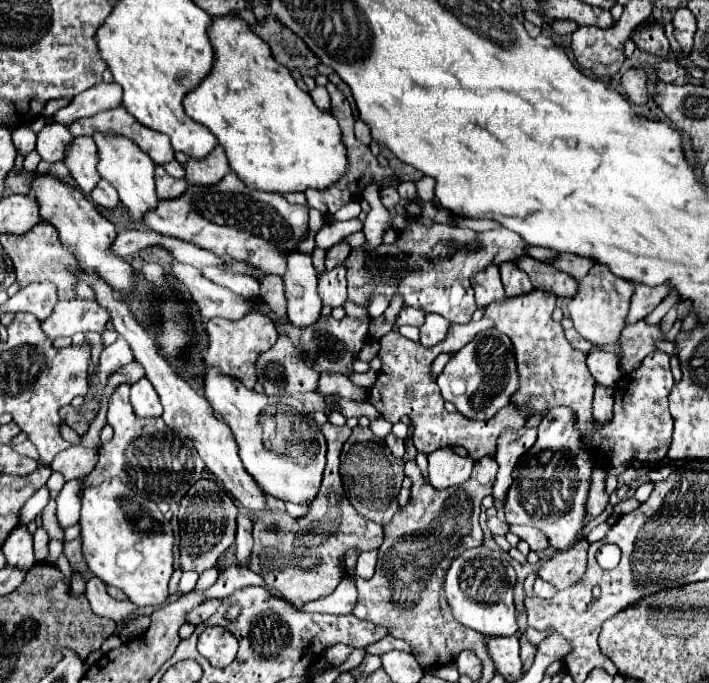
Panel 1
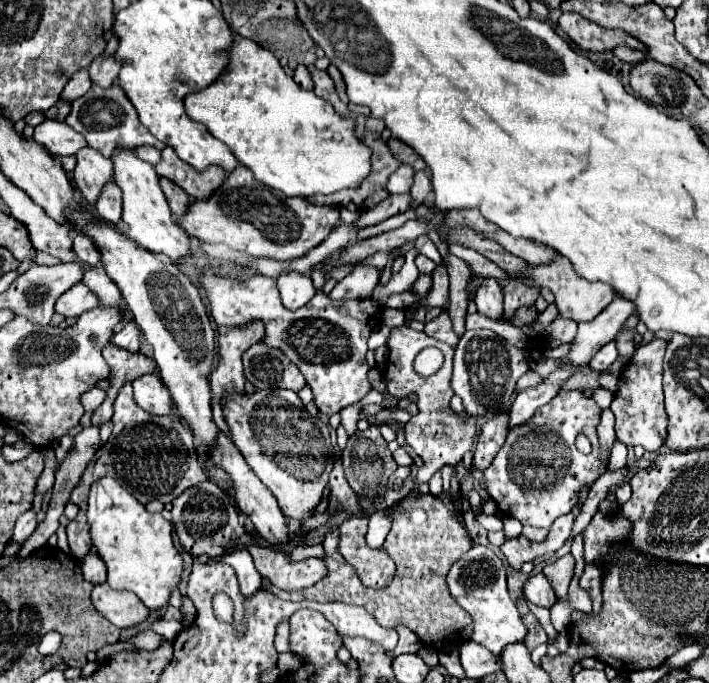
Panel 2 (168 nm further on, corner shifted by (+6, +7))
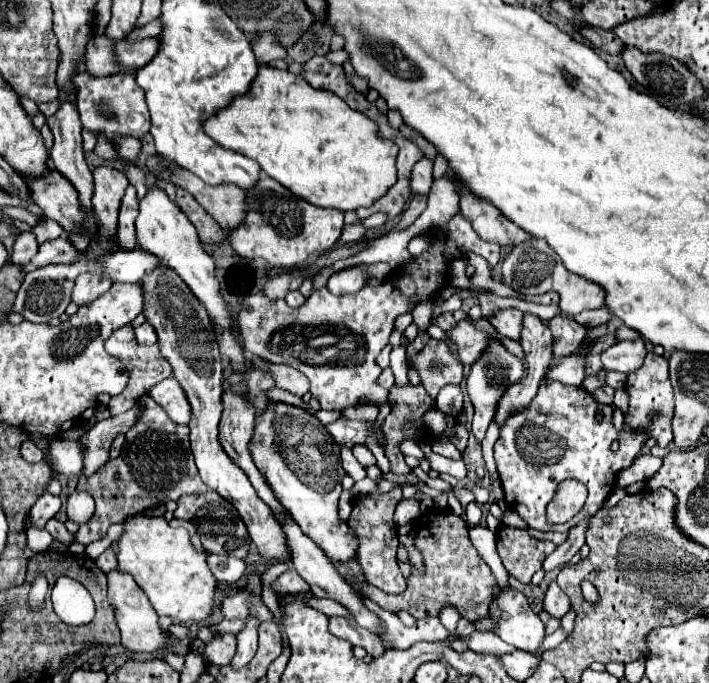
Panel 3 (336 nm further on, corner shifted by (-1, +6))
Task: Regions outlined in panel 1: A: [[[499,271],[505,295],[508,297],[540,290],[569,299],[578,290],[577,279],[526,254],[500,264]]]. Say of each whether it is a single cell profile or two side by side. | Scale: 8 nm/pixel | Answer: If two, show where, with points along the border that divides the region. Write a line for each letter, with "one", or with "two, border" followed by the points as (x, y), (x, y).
A: two, border (512, 262), (527, 276), (534, 289)

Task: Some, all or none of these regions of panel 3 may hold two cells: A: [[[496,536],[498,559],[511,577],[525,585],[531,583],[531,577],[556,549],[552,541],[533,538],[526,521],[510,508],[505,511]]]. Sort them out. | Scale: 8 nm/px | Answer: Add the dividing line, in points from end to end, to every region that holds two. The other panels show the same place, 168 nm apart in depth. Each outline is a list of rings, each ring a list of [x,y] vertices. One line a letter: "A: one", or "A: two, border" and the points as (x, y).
A: two, border (501, 523), (514, 526), (527, 530)

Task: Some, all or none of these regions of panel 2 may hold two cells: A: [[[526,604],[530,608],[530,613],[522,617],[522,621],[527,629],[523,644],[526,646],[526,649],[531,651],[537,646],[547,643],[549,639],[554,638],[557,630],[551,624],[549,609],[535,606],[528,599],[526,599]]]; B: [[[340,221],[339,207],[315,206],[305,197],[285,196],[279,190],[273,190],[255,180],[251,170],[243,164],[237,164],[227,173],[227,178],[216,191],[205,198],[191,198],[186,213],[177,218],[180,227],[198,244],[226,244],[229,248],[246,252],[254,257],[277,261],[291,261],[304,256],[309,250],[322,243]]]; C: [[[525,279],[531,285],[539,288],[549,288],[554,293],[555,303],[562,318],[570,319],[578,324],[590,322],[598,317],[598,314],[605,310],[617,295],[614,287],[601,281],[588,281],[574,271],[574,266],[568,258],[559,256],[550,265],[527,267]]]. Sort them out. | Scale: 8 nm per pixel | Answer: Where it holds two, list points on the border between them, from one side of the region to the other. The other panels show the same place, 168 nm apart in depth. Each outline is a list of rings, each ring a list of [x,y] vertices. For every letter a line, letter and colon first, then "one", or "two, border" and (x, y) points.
A: two, border (530, 612), (539, 625), (549, 638)
B: one
C: one

